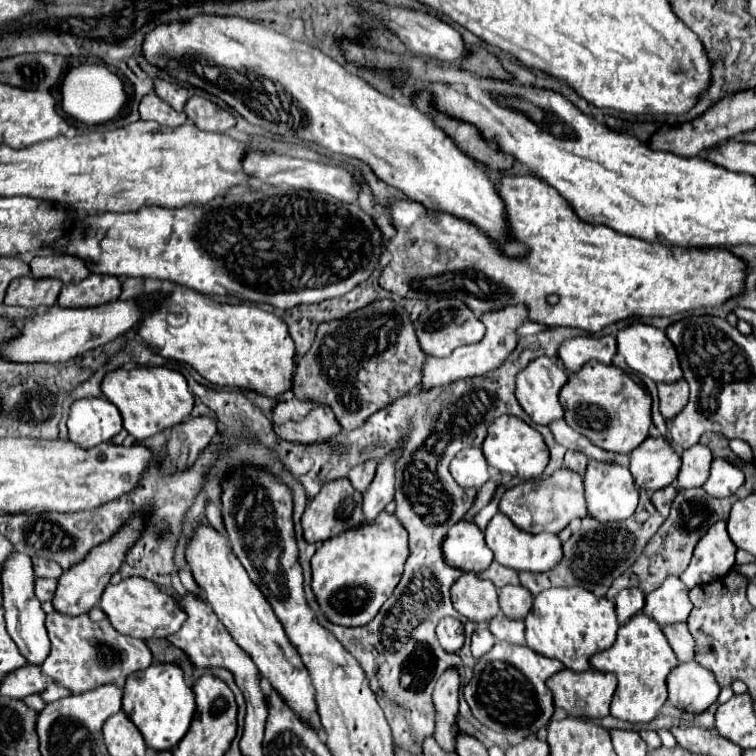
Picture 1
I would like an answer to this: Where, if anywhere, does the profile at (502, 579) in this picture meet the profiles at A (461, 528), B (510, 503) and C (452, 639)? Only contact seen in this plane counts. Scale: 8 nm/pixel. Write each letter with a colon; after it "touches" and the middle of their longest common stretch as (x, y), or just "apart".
A: touches (486, 568)
B: apart
C: apart

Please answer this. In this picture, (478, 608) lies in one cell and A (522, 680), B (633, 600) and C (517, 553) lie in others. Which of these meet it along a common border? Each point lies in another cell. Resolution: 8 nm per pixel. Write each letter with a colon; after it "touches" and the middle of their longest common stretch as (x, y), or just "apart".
A: apart
B: apart
C: apart

